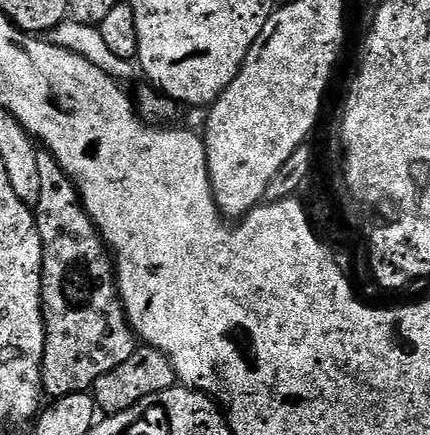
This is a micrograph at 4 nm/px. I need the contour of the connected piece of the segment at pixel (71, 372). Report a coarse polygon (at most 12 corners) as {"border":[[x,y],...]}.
{"border":[[38,151],[41,387],[89,392],[139,346],[115,265]]}

